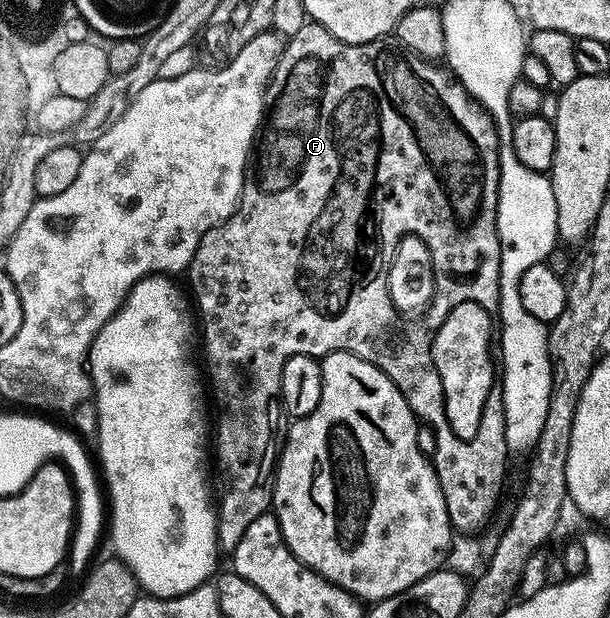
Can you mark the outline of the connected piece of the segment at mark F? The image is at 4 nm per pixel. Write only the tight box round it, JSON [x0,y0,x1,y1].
[188,22,502,553]

